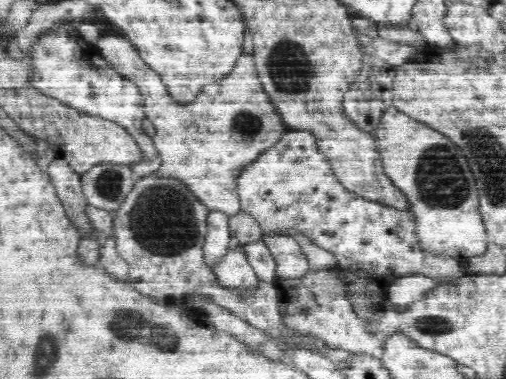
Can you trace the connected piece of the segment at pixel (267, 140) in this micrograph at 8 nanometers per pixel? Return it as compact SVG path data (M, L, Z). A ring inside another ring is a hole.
M103 36L97 46L97 52L101 52L115 72L139 86L145 98L146 118L156 130L152 141L163 160L158 172L186 182L210 210L222 210L229 216L237 214L241 209L238 180L243 170L277 144L285 133L283 121L261 88L255 58L243 54L235 62L235 68L221 76L221 80L205 84L191 102L181 104L167 92L161 76L141 60L126 37Z

